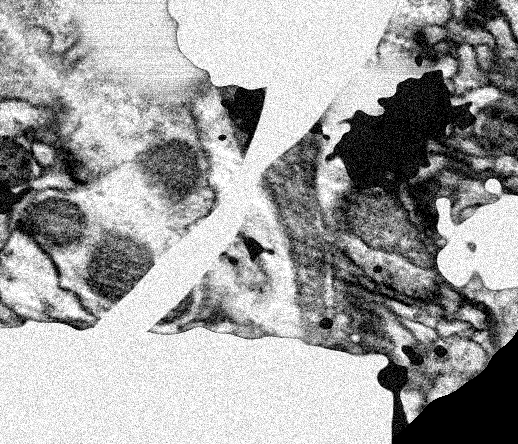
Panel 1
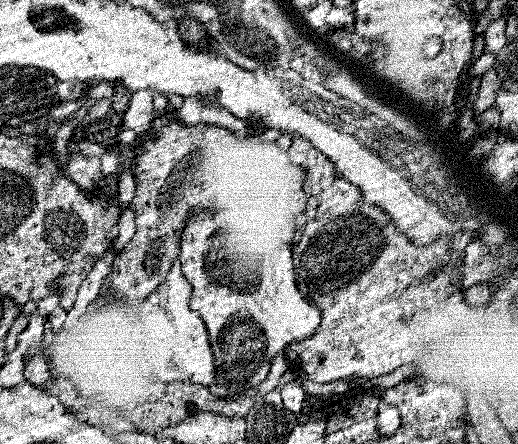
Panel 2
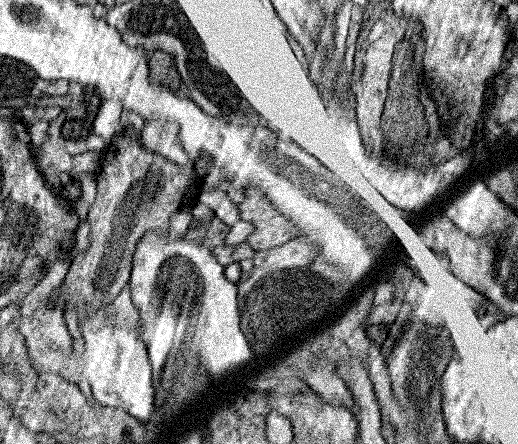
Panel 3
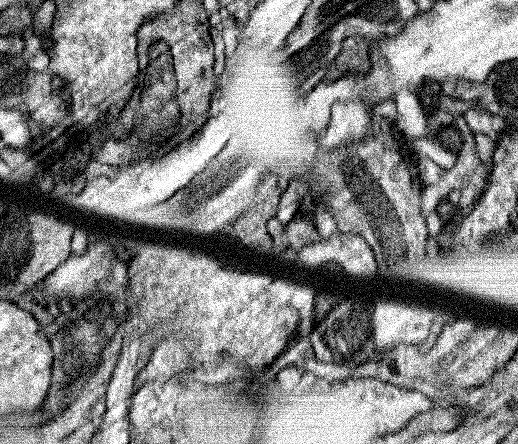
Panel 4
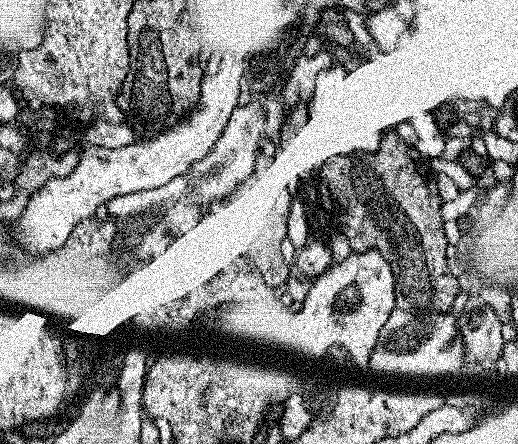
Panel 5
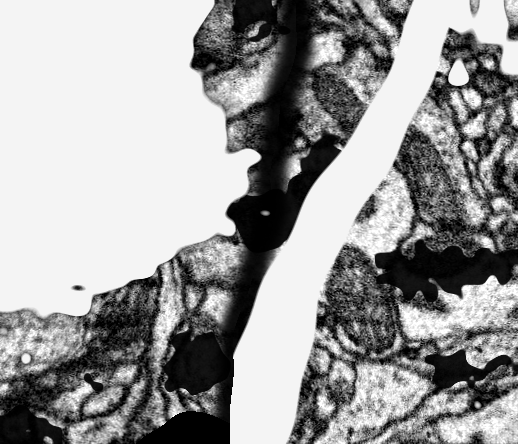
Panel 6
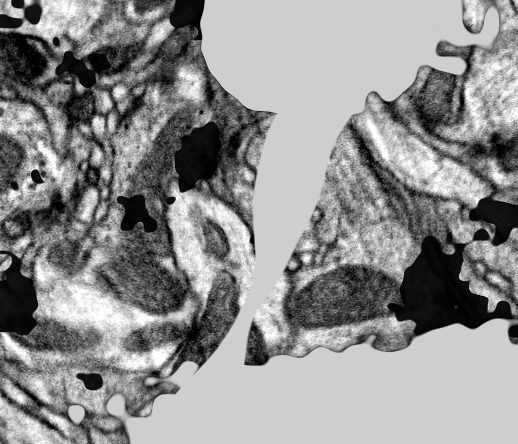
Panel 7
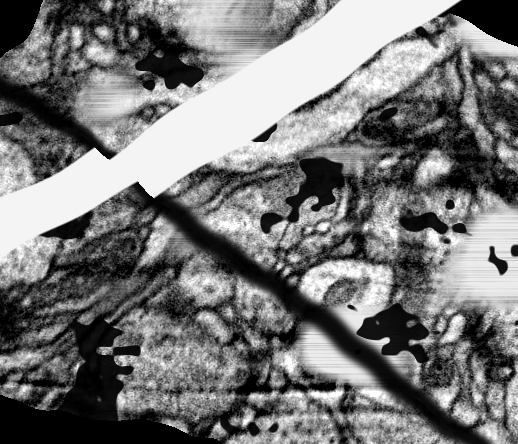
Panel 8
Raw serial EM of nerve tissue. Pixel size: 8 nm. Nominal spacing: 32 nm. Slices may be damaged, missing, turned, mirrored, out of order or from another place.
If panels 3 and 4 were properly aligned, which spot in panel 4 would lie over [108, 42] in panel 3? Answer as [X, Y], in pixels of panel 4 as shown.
[415, 34]

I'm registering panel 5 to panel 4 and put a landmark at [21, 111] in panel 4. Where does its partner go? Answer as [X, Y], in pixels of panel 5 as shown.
[13, 87]

